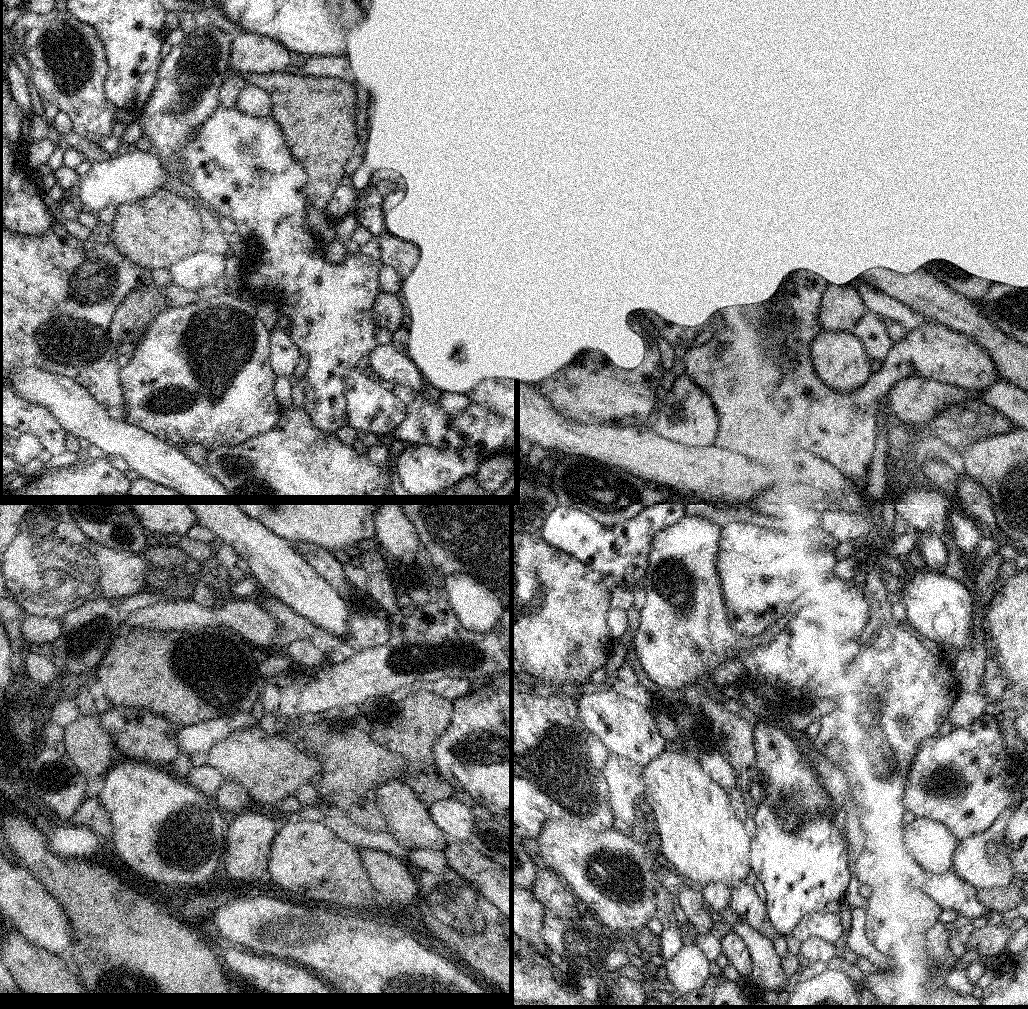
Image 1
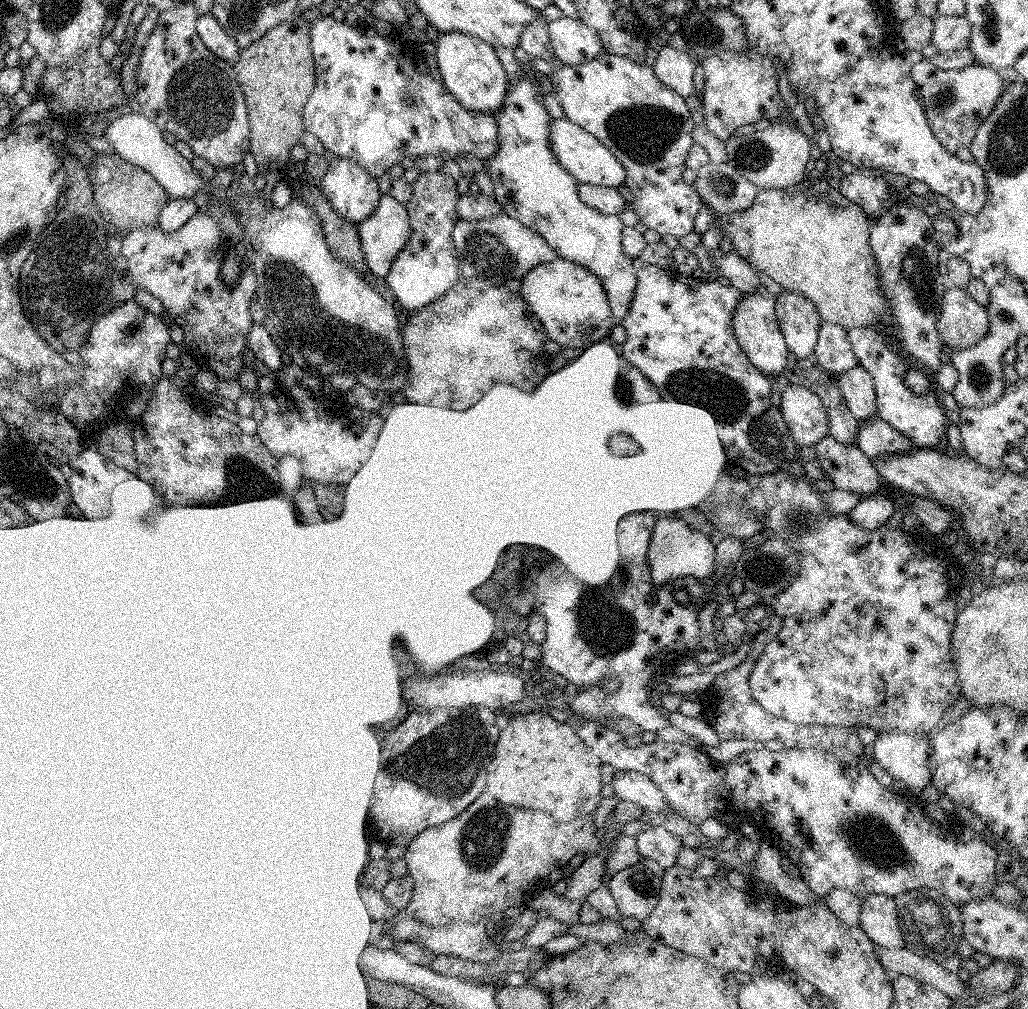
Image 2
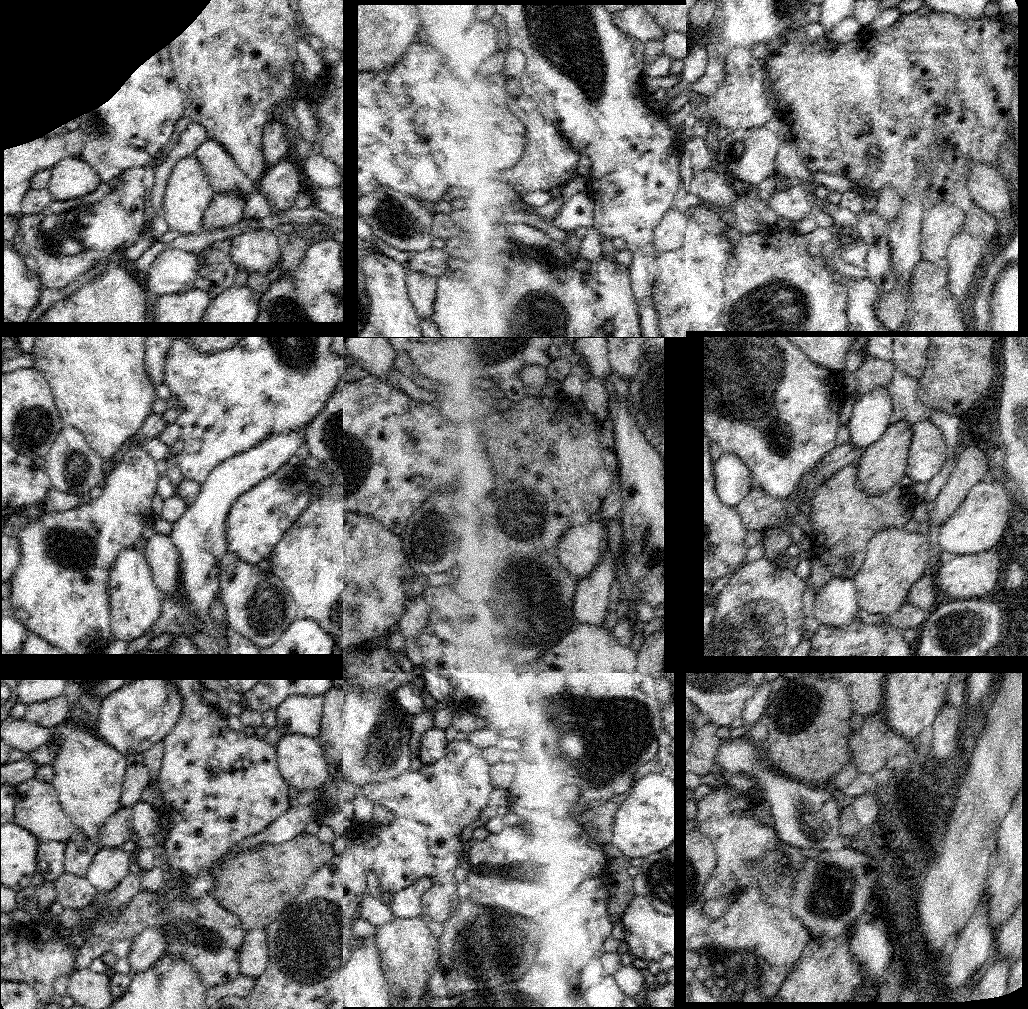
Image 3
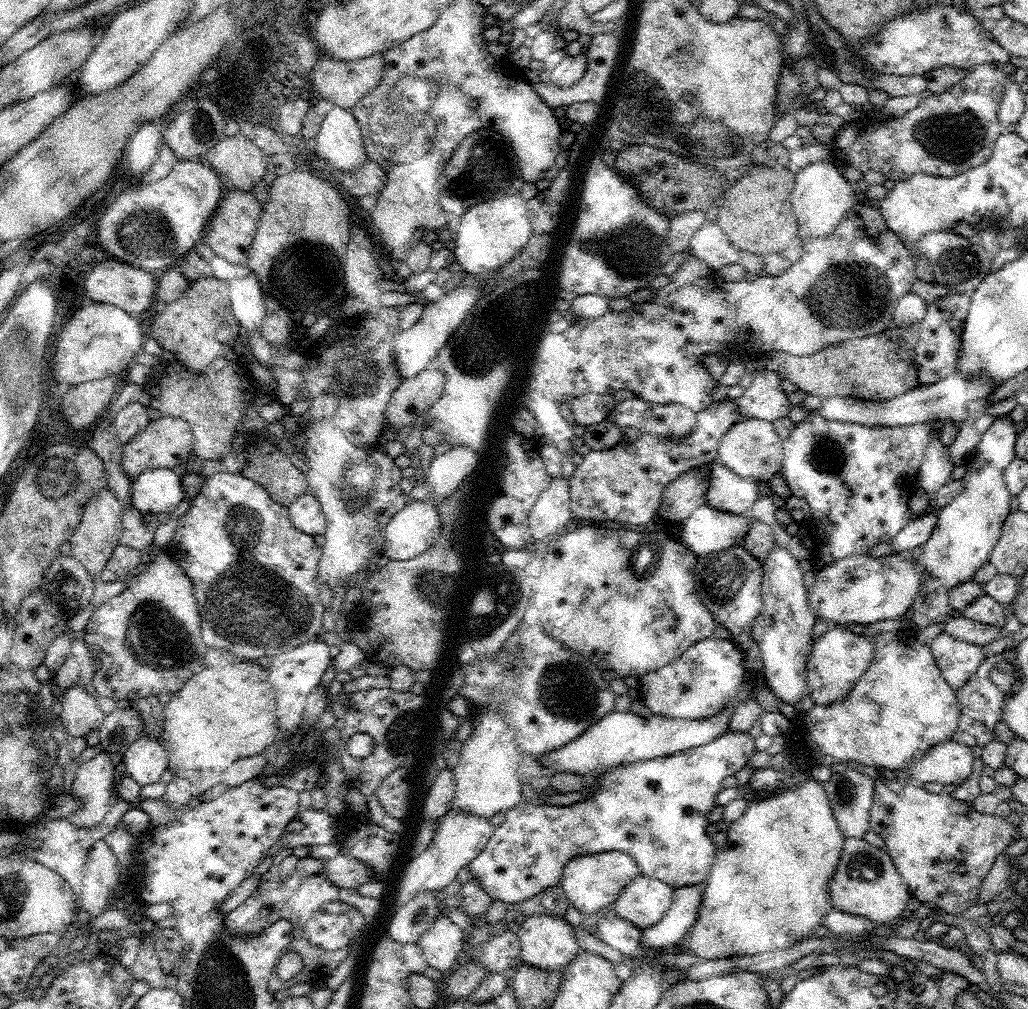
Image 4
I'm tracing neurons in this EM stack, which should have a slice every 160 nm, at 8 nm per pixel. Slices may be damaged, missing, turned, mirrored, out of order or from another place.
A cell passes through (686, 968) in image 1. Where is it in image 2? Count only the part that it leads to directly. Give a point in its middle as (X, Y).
(585, 880)

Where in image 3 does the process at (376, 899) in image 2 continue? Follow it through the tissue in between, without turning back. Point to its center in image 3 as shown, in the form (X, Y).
(904, 389)

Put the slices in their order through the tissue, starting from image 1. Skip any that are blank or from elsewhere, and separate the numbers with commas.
1, 4, 3, 2

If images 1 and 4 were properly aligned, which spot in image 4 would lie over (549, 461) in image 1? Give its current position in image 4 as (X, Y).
(506, 568)

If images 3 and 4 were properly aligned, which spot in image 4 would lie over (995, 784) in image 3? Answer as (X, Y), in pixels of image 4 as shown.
(165, 80)

